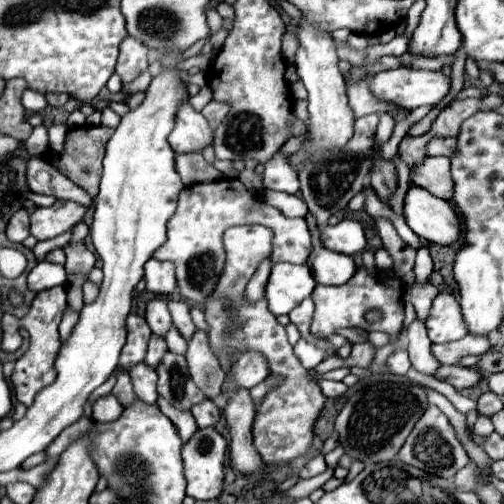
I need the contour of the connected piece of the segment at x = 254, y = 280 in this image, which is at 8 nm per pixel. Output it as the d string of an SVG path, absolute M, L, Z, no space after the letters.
M265 259L265 261L259 265L259 269L255 271L255 275L251 277L251 281L247 283L247 289L245 289L245 299L247 299L247 303L257 303L259 299L263 299L269 271L271 271L271 261Z

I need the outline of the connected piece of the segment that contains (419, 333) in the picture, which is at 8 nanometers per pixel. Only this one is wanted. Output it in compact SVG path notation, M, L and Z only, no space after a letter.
M417 319L409 329L409 359L411 365L425 375L435 377L435 371L441 367L441 363L431 355L431 341L427 337L425 325Z

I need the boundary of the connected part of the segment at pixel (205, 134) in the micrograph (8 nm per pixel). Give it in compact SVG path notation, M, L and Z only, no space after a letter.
M183 103L177 111L175 129L169 135L169 141L175 153L203 151L213 145L213 129L199 111L195 111L189 103Z

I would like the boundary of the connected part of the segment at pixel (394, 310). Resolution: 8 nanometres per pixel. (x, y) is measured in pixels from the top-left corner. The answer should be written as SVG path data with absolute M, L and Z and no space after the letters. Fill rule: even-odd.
M359 267L355 275L341 287L327 287L327 285L317 285L315 291L311 293L311 299L315 301L315 315L311 323L313 333L321 335L333 335L339 327L361 327L365 331L385 331L391 337L395 337L403 329L403 289L401 287L389 287L379 279L379 271L367 271L365 267ZM369 309L381 309L383 319L379 323L367 323L363 319L365 311Z

